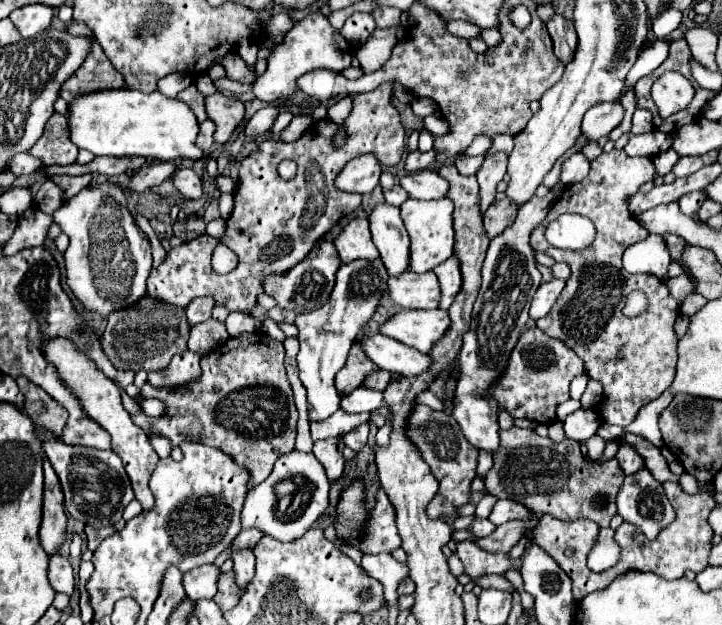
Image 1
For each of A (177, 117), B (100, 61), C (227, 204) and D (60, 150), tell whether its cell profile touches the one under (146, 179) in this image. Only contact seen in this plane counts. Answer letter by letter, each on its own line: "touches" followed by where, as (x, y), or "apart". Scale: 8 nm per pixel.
A: touches (160, 161)
B: apart
C: apart
D: apart

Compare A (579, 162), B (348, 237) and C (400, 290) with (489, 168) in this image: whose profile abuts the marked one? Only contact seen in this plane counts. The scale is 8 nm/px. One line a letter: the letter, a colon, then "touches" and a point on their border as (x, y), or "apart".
A: apart
B: apart
C: apart

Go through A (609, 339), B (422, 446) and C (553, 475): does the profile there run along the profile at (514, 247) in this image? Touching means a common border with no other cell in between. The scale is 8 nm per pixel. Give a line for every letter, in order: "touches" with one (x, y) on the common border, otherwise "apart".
A: touches (540, 223)
B: touches (462, 431)
C: touches (499, 442)

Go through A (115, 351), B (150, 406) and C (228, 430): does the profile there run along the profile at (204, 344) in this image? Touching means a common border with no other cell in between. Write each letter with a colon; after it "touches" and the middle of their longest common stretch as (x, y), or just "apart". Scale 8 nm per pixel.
A: touches (187, 338)
B: apart
C: touches (215, 348)

